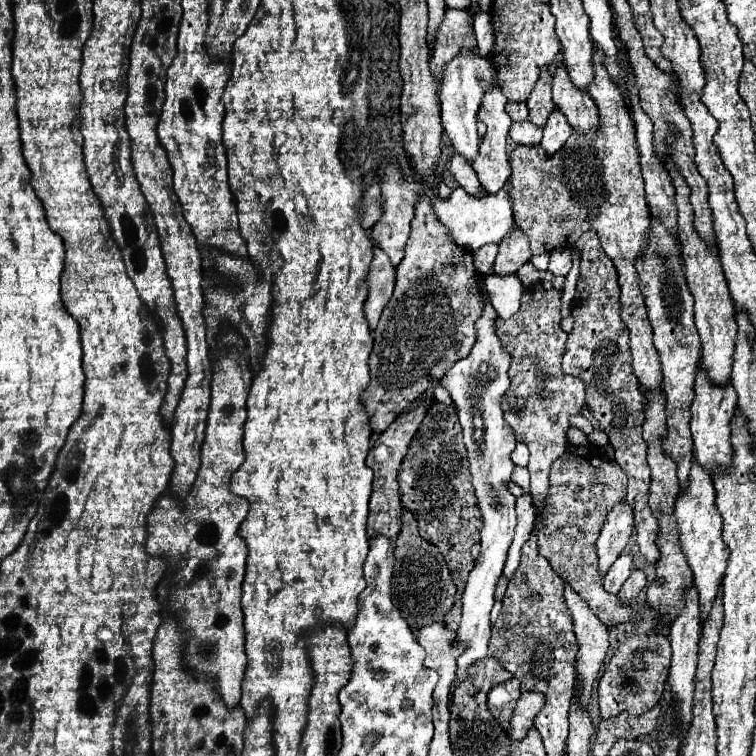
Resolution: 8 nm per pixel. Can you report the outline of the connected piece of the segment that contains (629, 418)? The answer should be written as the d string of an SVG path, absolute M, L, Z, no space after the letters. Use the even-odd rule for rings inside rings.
M596 231L582 233L582 237L576 241L576 247L582 253L580 279L572 301L574 329L566 341L562 371L584 381L586 405L592 417L598 421L600 429L610 437L610 445L614 447L614 461L628 475L626 501L634 509L636 543L644 559L654 565L660 559L660 551L656 547L658 523L648 507L650 467L646 463L646 441L642 439L642 421L644 421L642 409L646 399L632 371L628 329L620 319L618 275L616 275L616 267L600 247L600 239Z

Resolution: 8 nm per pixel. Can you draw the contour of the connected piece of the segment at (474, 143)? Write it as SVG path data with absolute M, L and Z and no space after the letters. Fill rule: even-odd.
M460 49L460 53L444 65L444 73L440 79L440 103L442 103L442 127L452 141L452 147L466 157L470 163L478 153L480 137L476 133L476 113L482 103L482 95L488 85L496 81L496 65L490 59L484 59L476 53L476 49Z

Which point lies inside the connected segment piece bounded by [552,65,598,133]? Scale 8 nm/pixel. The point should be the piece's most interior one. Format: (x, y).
(580, 110)

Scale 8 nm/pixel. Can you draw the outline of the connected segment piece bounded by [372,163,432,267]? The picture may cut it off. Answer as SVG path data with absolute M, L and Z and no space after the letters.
M384 163L382 173L384 175L382 175L380 187L382 187L382 199L384 199L384 215L372 227L372 239L380 243L380 249L390 257L392 265L396 267L404 257L404 247L406 247L406 239L408 239L408 233L410 233L410 221L414 219L414 203L418 199L418 193L424 191L424 193L432 195L432 191L426 189L422 183L402 179L396 163Z

